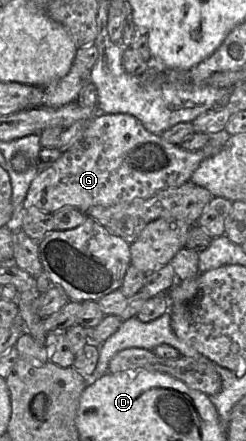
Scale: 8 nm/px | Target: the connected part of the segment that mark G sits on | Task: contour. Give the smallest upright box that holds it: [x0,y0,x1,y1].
[21,113,230,214]

